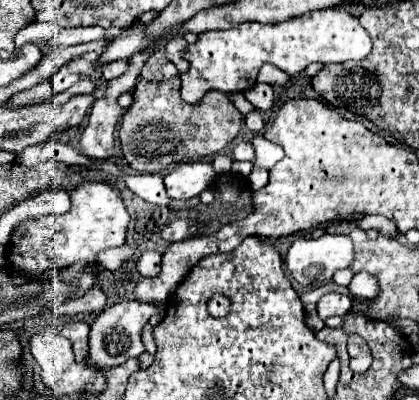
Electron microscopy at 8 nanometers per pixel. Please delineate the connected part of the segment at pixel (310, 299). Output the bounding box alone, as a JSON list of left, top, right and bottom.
[300,283,349,305]

